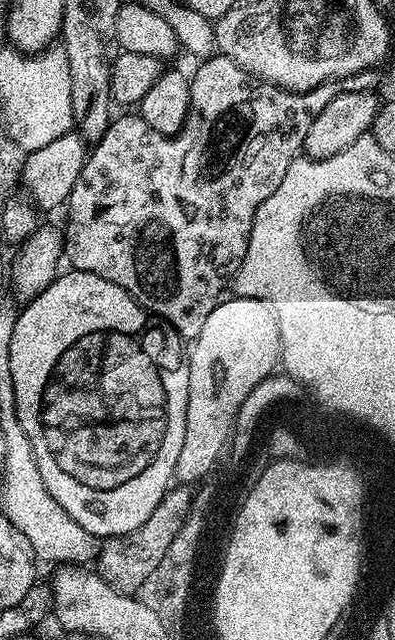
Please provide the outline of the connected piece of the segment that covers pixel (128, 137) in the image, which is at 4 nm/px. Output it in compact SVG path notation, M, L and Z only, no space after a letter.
M212 56L200 61L195 70L195 75L190 75L191 84L191 107L187 113L185 124L177 134L169 135L157 132L145 124L145 120L138 113L123 114L114 119L107 127L105 136L101 136L99 142L90 147L87 155L87 163L81 168L81 176L77 176L77 184L73 184L73 192L67 198L65 211L67 210L67 226L63 235L63 253L65 262L72 270L89 272L101 276L101 280L109 280L117 284L129 296L134 298L144 310L154 317L162 320L166 325L172 326L184 340L194 340L199 335L205 324L209 312L224 297L223 285L228 285L229 279L239 271L239 266L245 260L245 252L249 248L249 236L253 228L253 220L257 208L277 192L277 184L285 180L285 172L289 172L289 164L293 164L300 157L305 132L309 132L309 124L321 112L321 108L327 107L332 100L337 100L339 94L345 92L371 92L376 89L379 82L378 69L363 70L353 76L345 76L338 82L326 82L320 86L314 86L306 95L294 94L292 90L282 90L268 82L262 82L251 74L246 74L241 67L233 64L233 60L222 56Z

